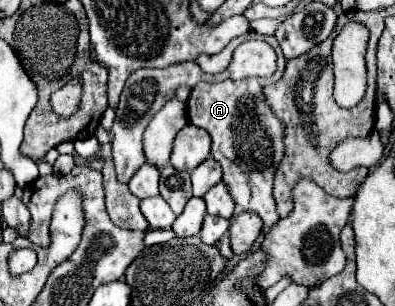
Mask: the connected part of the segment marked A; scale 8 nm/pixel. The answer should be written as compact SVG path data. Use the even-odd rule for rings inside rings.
M249 31L241 35L247 39L263 39L269 41L277 53L277 71L267 79L249 77L239 81L223 81L223 83L199 83L191 89L187 101L189 121L211 135L211 155L223 167L223 181L227 183L237 207L241 211L253 211L263 219L263 233L267 233L277 221L273 201L273 177L277 173L277 165L281 165L285 157L285 125L281 125L279 117L269 109L265 101L265 85L277 83L285 71L287 59L281 53L281 47L273 35L259 35Z

